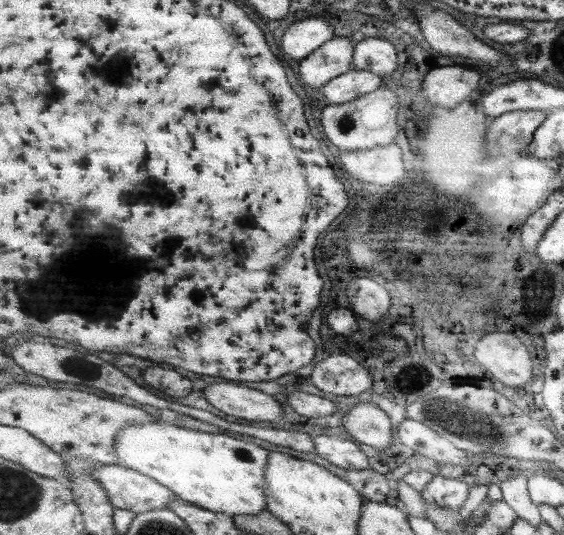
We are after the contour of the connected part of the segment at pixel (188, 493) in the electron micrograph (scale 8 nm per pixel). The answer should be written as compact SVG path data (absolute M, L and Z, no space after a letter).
M165 422L155 424L133 424L124 428L116 438L117 457L120 464L139 471L154 478L163 486L170 488L180 499L191 502L205 510L224 512L232 517L248 514L258 516L268 508L266 497L266 466L270 462L269 450L237 440L223 434L211 434L202 430L189 430L189 428L177 428L169 426Z

